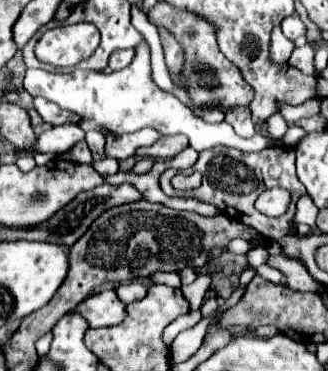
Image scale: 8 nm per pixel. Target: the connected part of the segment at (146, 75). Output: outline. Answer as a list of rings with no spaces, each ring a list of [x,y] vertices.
[[[147,42],[137,46],[137,56],[133,62],[117,72],[93,72],[93,70],[75,70],[69,74],[53,74],[45,70],[27,70],[23,88],[31,96],[43,96],[49,102],[59,104],[59,108],[71,110],[79,114],[79,126],[83,132],[103,130],[111,134],[127,134],[137,132],[141,128],[155,128],[161,134],[185,134],[191,142],[195,142],[195,150],[205,150],[211,146],[231,146],[247,152],[259,152],[267,146],[269,138],[255,134],[249,140],[239,138],[227,122],[207,124],[197,118],[185,104],[181,104],[173,94],[161,90],[151,78],[149,64],[149,46]]]

